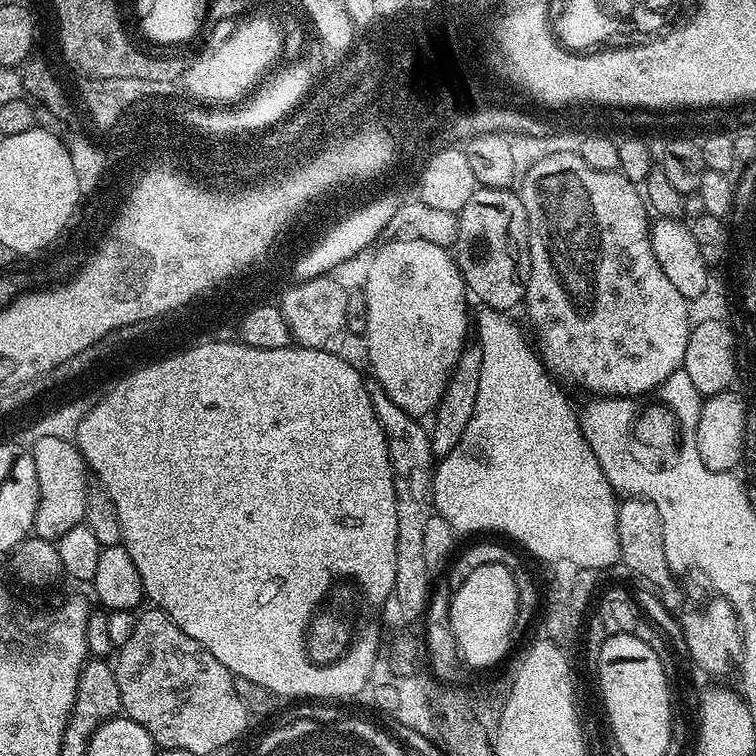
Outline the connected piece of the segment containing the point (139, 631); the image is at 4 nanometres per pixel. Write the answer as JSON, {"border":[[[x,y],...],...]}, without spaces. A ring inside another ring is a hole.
{"border":[[[155,606],[145,607],[137,615],[134,635],[118,650],[114,667],[118,690],[122,693],[123,715],[138,722],[138,726],[142,726],[160,748],[206,752],[223,740],[232,739],[249,719],[250,714],[234,690],[234,677],[228,668]]]}

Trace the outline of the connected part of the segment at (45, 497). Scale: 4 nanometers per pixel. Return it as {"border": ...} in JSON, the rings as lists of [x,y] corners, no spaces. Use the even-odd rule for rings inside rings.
{"border":[[[59,434],[37,435],[30,451],[38,478],[38,510],[34,514],[32,532],[39,539],[55,542],[66,534],[66,530],[74,530],[74,526],[84,523],[90,469],[75,443],[63,441]]]}

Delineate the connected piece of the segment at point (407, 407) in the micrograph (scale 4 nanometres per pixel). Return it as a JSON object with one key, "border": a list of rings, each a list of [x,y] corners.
{"border":[[[417,238],[389,239],[384,242],[384,245],[377,250],[376,257],[366,266],[366,273],[370,275],[371,280],[367,287],[367,301],[362,305],[362,319],[369,325],[369,332],[371,332],[367,363],[367,367],[372,368],[371,377],[381,384],[382,390],[394,402],[395,406],[400,406],[406,414],[417,418],[424,418],[424,415],[427,417],[439,404],[442,394],[452,378],[452,372],[456,369],[458,358],[463,354],[470,340],[470,337],[468,337],[468,328],[470,332],[470,312],[468,316],[470,293],[464,283],[464,276],[460,272],[460,267],[456,265],[453,253],[447,247]]]}

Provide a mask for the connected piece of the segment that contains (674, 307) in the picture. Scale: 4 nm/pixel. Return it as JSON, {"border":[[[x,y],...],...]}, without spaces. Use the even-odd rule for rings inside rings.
{"border":[[[561,150],[549,153],[522,176],[518,184],[518,195],[522,198],[522,206],[526,206],[528,249],[530,250],[530,282],[524,295],[524,304],[526,309],[528,308],[528,316],[532,319],[533,326],[536,327],[536,336],[540,339],[538,352],[543,363],[561,381],[573,380],[578,387],[592,392],[588,394],[637,398],[636,396],[642,395],[643,392],[655,393],[660,385],[670,378],[670,374],[681,371],[690,331],[690,323],[688,324],[690,304],[682,294],[678,294],[678,290],[674,290],[670,278],[662,274],[662,266],[658,266],[658,258],[654,258],[650,209],[641,189],[631,184],[619,172],[603,172],[586,166],[586,162],[582,162],[579,151]]]}

